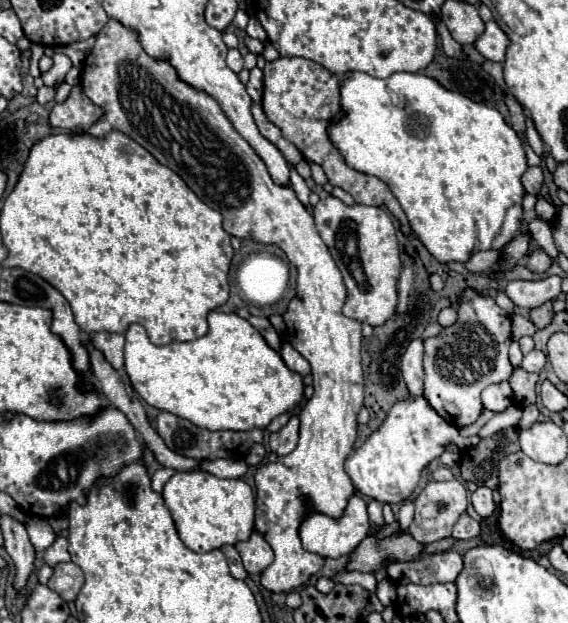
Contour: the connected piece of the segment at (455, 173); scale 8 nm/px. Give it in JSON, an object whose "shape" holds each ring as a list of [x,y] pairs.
{"shape":[[[363,72],[345,74],[343,80],[341,80],[341,106],[345,110],[345,118],[337,124],[331,124],[329,138],[339,148],[339,152],[343,154],[345,162],[351,168],[355,168],[363,174],[377,176],[379,180],[389,184],[389,188],[395,194],[403,212],[407,214],[411,230],[419,236],[419,240],[425,244],[425,248],[431,252],[431,256],[437,262],[467,262],[475,252],[491,250],[491,248],[501,250],[515,236],[515,232],[521,230],[521,226],[523,226],[523,206],[521,206],[521,202],[523,202],[523,196],[525,196],[521,176],[527,170],[527,158],[525,158],[521,138],[517,136],[517,132],[511,126],[505,124],[503,116],[495,108],[489,108],[485,104],[477,104],[477,102],[473,102],[467,96],[461,96],[457,92],[449,92],[449,90],[441,88],[441,84],[437,84],[429,76],[407,74],[407,72],[397,72],[397,74],[393,74],[385,80],[373,78],[373,76],[363,74]]]}

